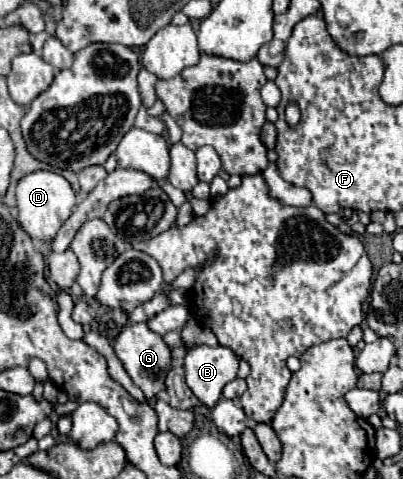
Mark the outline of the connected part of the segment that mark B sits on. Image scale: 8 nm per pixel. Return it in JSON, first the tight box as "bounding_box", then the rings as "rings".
{"bounding_box":[183,345,237,409],"rings":[[[195,345],[187,351],[183,363],[189,389],[209,409],[215,407],[215,403],[219,401],[221,389],[237,377],[237,367],[237,355],[223,345]]]}

